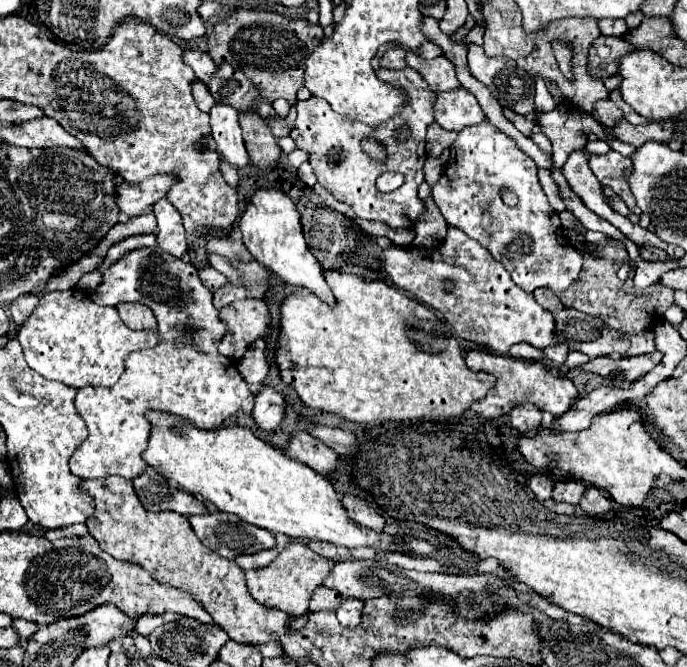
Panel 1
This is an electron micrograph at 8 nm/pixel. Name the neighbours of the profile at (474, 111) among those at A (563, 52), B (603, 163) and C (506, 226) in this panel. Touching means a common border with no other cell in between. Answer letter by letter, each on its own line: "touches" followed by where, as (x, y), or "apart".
A: apart
B: apart
C: touches (472, 125)

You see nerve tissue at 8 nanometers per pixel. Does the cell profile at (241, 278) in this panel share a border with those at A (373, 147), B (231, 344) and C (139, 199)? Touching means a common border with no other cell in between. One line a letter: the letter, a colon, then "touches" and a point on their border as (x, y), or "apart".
A: apart
B: touches (255, 297)
C: apart

